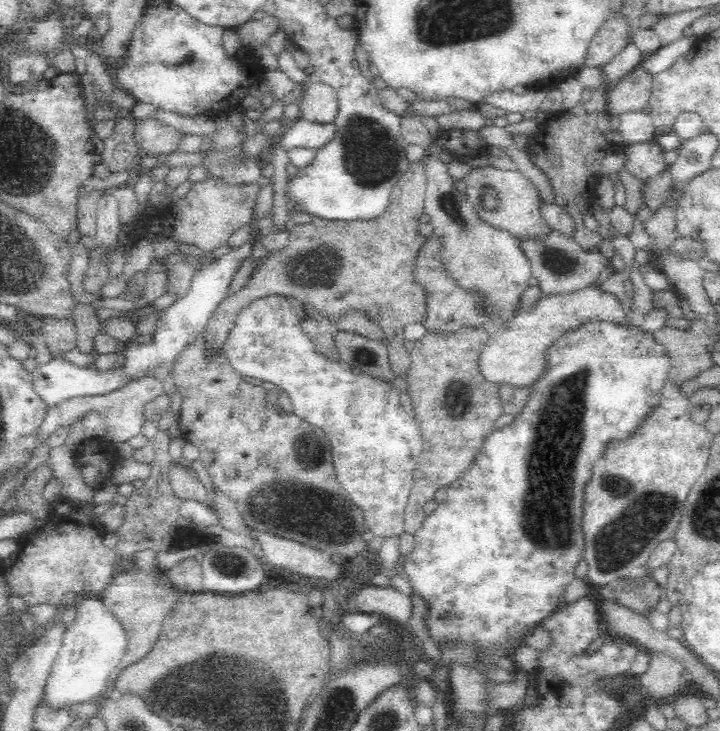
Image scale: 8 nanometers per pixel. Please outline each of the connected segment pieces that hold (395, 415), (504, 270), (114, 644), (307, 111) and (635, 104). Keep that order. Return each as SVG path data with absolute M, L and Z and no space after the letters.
M283 294L257 298L238 311L223 350L244 378L252 376L284 386L294 412L328 434L334 474L364 514L366 529L382 537L402 534L407 496L413 485L412 470L422 452L422 436L402 407L397 388L330 361L318 352Z
M425 151L421 158L425 182L425 213L430 216L435 258L441 270L476 302L480 317L500 326L511 324L524 307L524 292L533 276L530 259L521 238L508 229L498 228L482 218L470 204L467 194L456 188L456 181L448 173L448 164Z
M95 594L76 597L74 622L64 638L64 648L56 658L52 674L47 678L39 707L48 710L70 709L72 704L95 701L103 694L107 676L123 655L125 638L119 624L116 624L116 618L104 608L102 602L100 596Z
M310 82L306 84L297 101L300 118L318 124L333 124L339 112L336 91L324 83Z
M641 65L619 78L608 87L607 112L610 115L622 112L641 111L647 106L653 80Z

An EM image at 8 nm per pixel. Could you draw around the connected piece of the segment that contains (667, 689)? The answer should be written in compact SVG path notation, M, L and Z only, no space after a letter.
M648 651L648 668L638 676L638 681L647 688L650 697L672 698L684 682L683 664L662 651Z

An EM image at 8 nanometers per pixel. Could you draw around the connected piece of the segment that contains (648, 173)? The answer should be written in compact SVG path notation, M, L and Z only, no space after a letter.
M658 136L644 142L629 143L627 149L621 153L625 157L625 172L640 182L648 182L671 166L664 158L666 149L658 141Z

